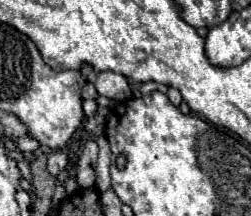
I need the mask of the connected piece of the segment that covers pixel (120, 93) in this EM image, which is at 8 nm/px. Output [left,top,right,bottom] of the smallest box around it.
[95,71,131,101]

